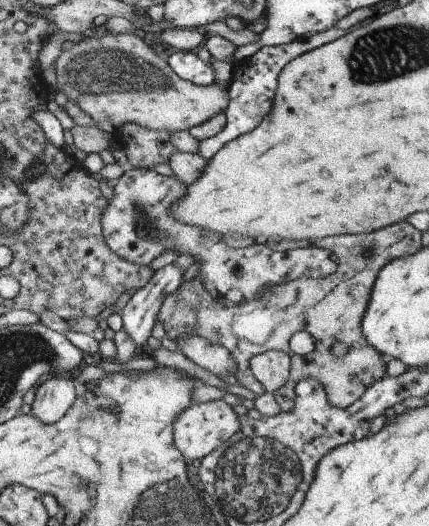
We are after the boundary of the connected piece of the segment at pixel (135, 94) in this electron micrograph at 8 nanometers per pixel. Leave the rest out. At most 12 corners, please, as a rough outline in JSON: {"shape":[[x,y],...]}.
{"shape":[[142,34],[74,41],[56,88],[106,133],[184,131],[228,88],[178,77]]}

